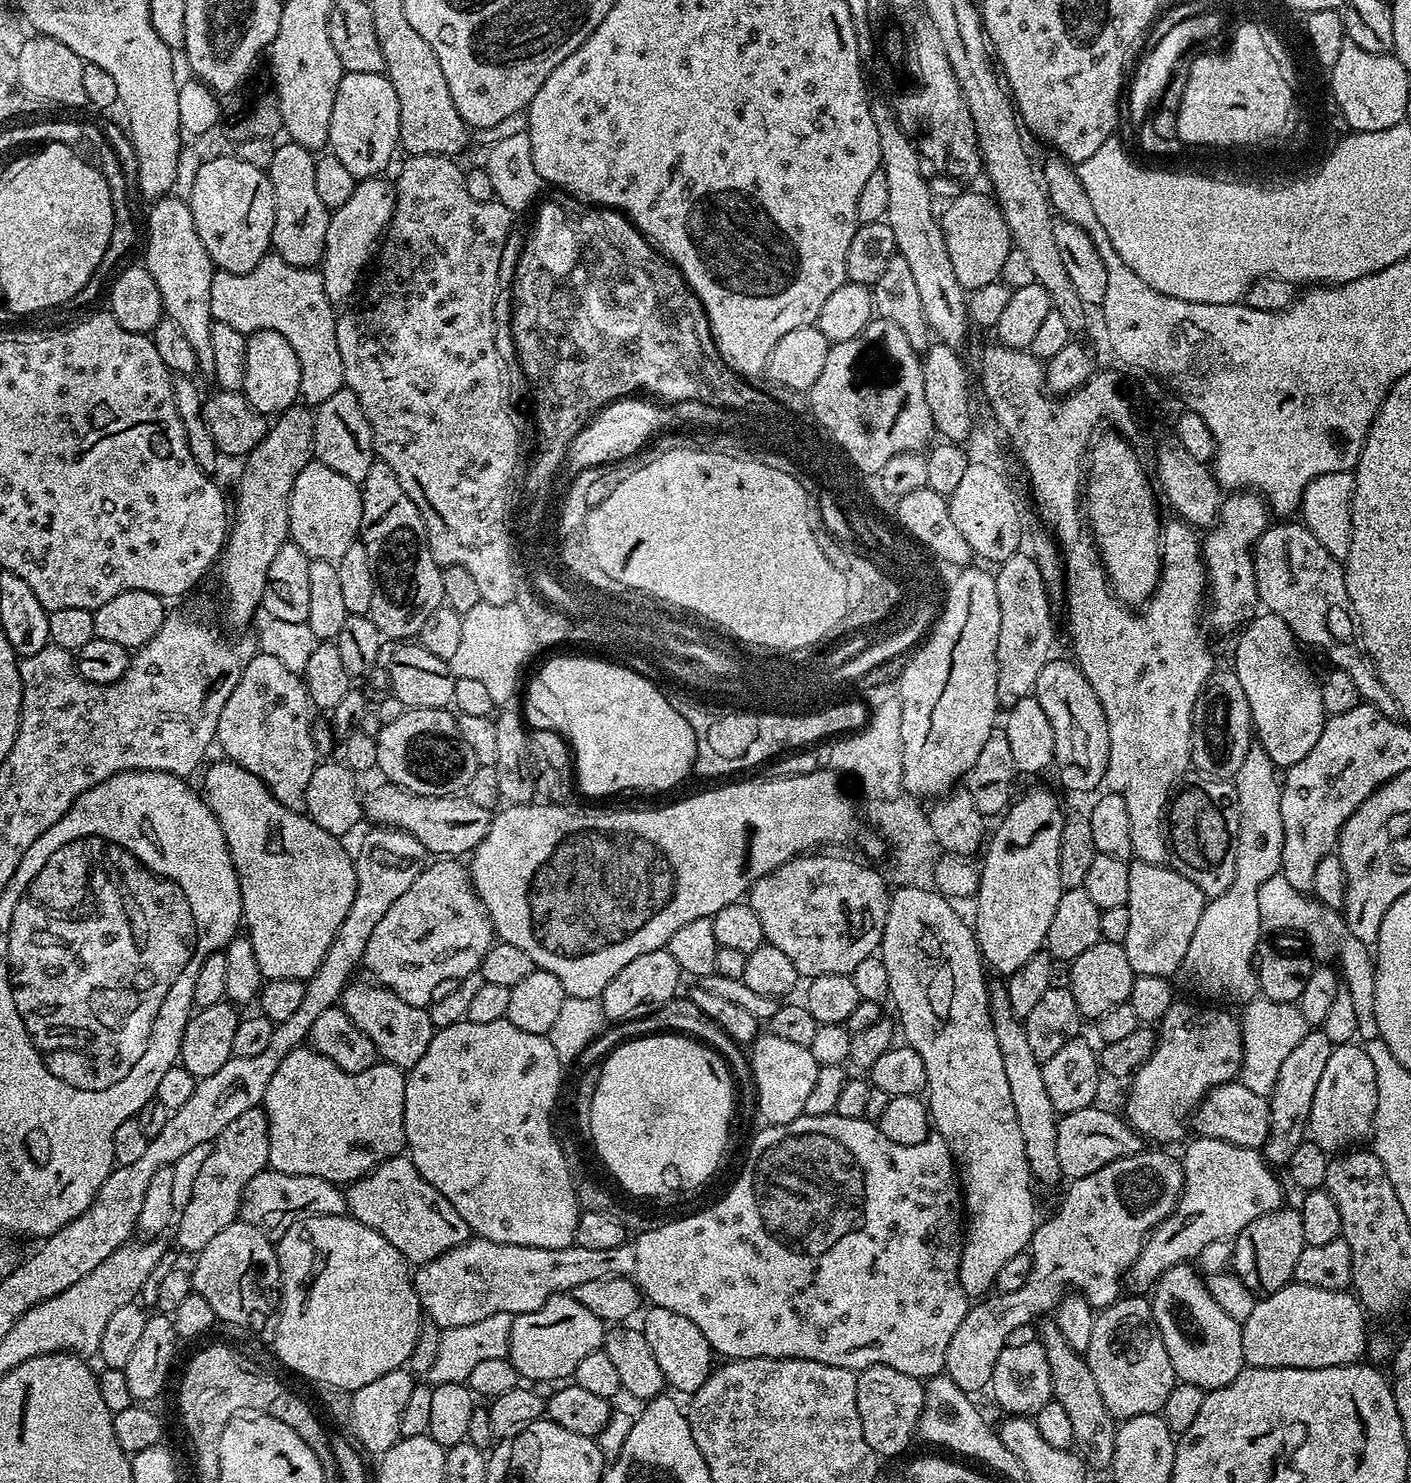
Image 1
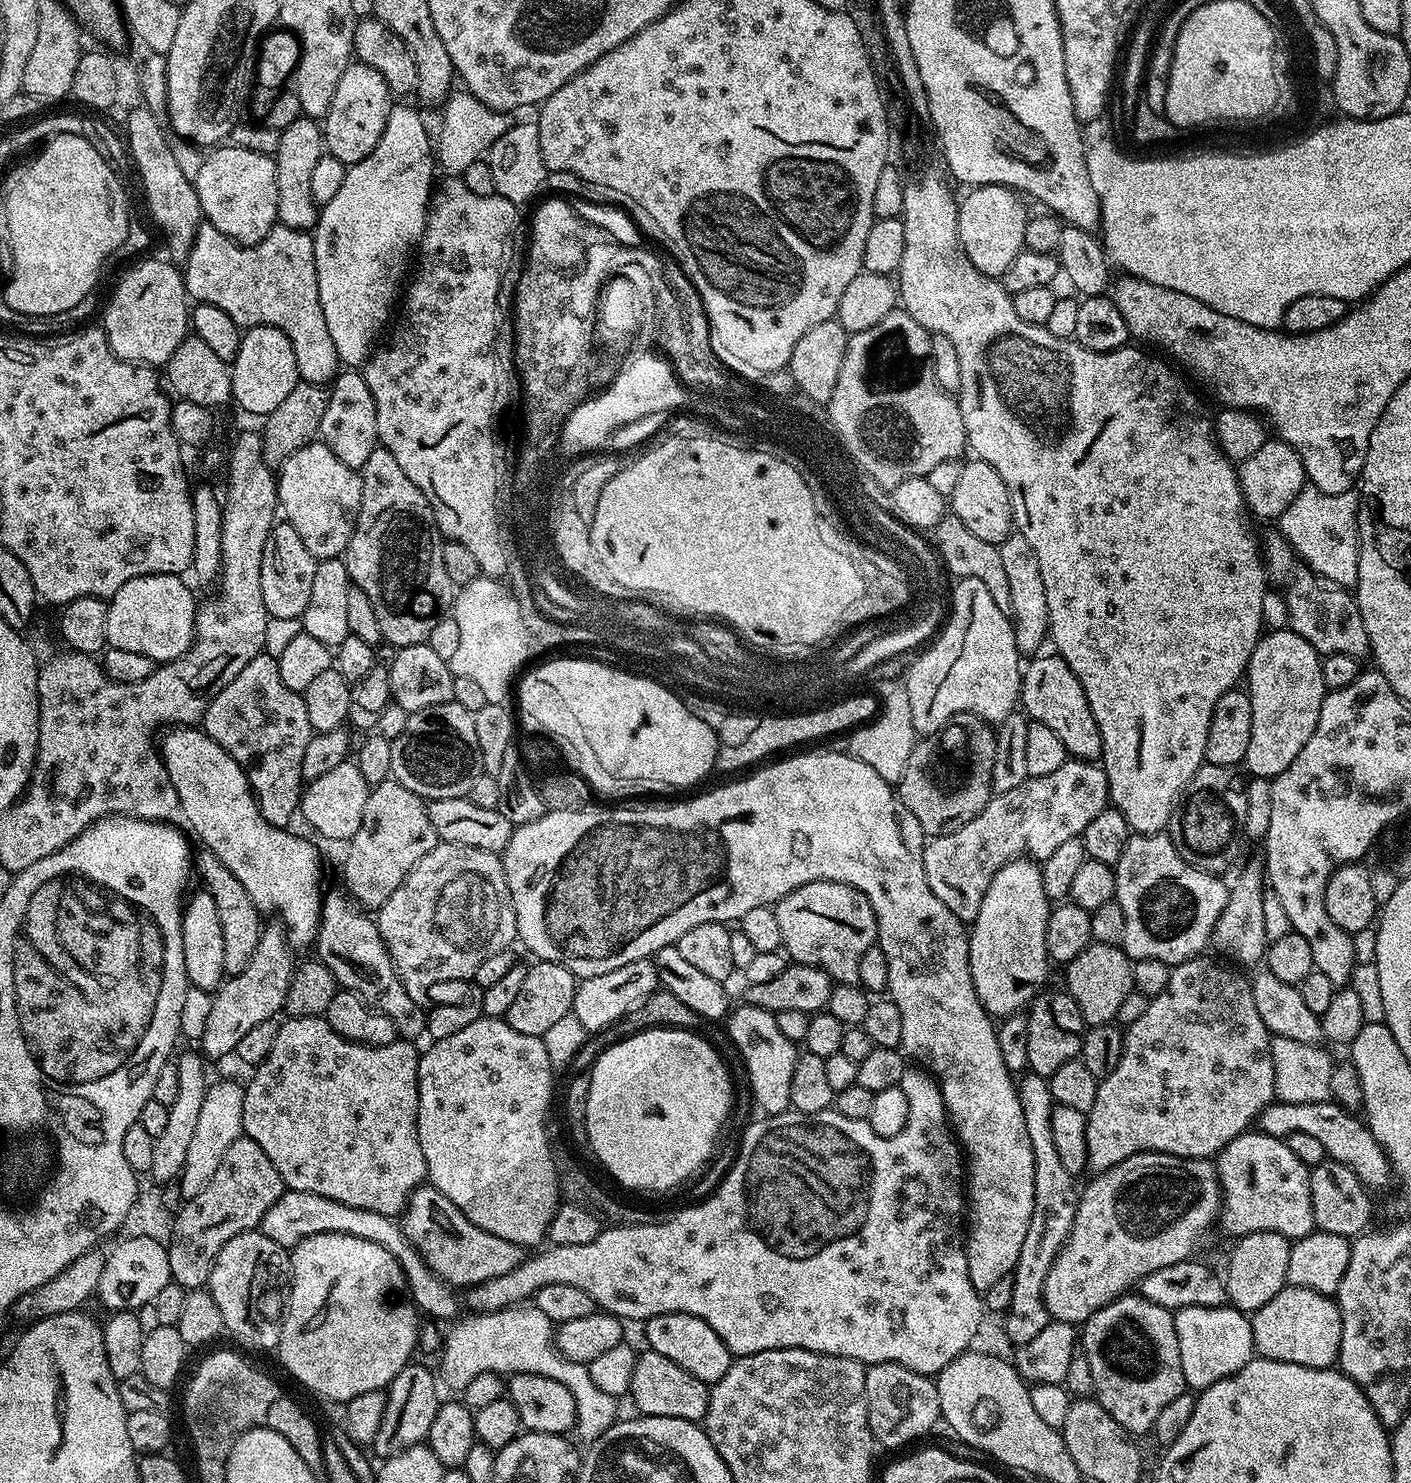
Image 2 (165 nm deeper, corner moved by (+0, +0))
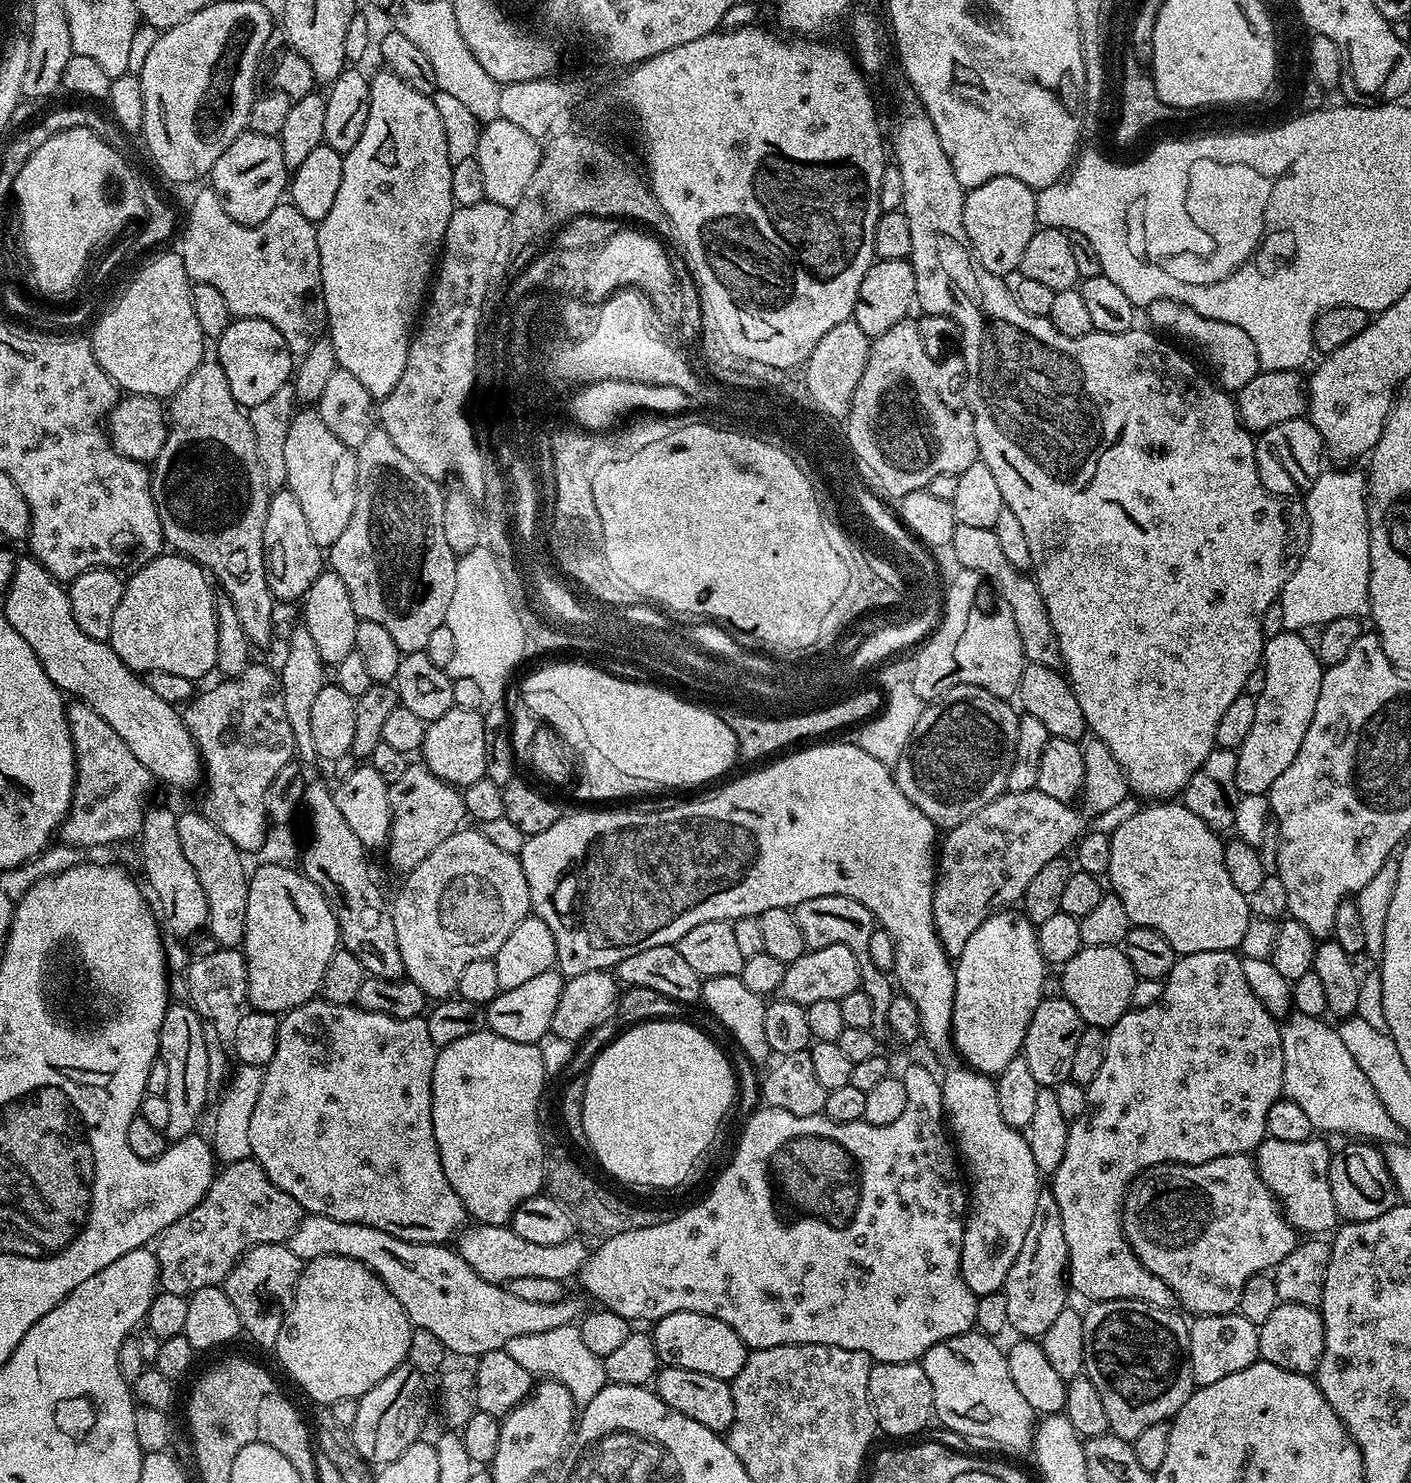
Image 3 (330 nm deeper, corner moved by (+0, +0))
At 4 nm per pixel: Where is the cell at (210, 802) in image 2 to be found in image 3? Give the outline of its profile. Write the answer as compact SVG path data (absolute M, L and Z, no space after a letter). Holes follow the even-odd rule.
M24 554L16 561L12 581L8 591L3 593L2 600L2 610L10 626L14 626L14 630L18 630L22 638L26 638L38 662L42 662L42 670L46 670L50 682L54 682L54 686L69 697L89 704L95 712L102 714L102 718L110 722L110 730L114 730L118 738L122 738L122 742L130 746L130 754L134 754L134 758L138 758L138 762L142 762L142 766L146 766L146 770L150 770L150 774L157 781L165 780L176 788L192 788L196 783L201 783L200 749L193 742L188 727L184 725L184 717L178 711L177 705L158 698L158 694L150 690L147 679L141 678L128 668L126 662L122 662L122 658L114 654L108 641L90 638L90 634L79 628L78 622L74 622L70 598L61 581L53 578L31 555Z

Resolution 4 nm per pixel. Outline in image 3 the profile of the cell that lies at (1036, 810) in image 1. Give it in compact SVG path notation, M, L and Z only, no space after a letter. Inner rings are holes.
M1020 910L995 912L966 942L966 950L955 961L954 1014L952 1015L952 1041L955 1051L967 1067L985 1074L999 1074L1009 1062L1021 1055L1030 1018L1041 1002L1042 980L1046 965L1038 950L1037 925L1028 921Z

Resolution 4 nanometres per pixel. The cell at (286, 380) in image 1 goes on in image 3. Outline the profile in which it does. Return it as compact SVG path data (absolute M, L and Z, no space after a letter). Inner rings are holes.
M262 318L233 319L226 330L215 341L214 359L222 366L230 384L230 394L247 410L258 406L265 398L271 398L283 384L294 376L294 353L286 346L286 338Z

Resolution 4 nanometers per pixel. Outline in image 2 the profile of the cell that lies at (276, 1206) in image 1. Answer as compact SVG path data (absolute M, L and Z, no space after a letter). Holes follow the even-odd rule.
M285 1190L282 1198L266 1210L259 1231L266 1234L278 1246L292 1249L302 1238L310 1238L314 1234L354 1234L358 1238L366 1238L366 1242L374 1242L382 1246L382 1250L390 1250L404 1271L404 1283L407 1295L425 1317L436 1322L451 1321L460 1304L456 1301L457 1293L444 1281L439 1280L426 1266L426 1262L414 1250L414 1246L406 1238L403 1227L393 1217L378 1214L378 1210L358 1210L354 1206L346 1206L346 1202L338 1202L334 1198L322 1198L322 1194L306 1194Z

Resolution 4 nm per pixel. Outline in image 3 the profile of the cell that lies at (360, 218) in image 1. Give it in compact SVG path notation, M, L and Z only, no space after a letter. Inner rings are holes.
M380 70L376 77L372 76L368 89L370 90L370 110L366 114L366 126L362 126L362 134L358 142L354 142L349 152L343 153L342 186L338 186L338 194L334 197L334 206L330 206L330 214L326 214L326 218L319 221L316 237L318 238L320 273L328 315L326 336L334 346L336 363L350 374L354 374L354 378L358 378L358 382L366 386L366 390L372 397L383 398L391 394L394 386L398 386L398 378L402 378L402 370L406 370L408 341L414 335L418 313L430 291L430 281L433 279L434 269L438 264L438 253L441 251L446 226L450 222L454 207L450 194L450 174L453 164L446 154L446 130L442 130L442 118L438 118L438 110L434 110L431 96L414 90L414 86L402 82L402 78L398 78L396 74L387 70Z

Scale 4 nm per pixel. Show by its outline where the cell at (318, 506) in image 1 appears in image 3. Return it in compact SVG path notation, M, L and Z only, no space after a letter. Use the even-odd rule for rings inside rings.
M300 410L292 417L290 430L286 430L286 478L286 487L302 505L310 538L322 550L331 549L350 523L350 514L354 514L356 453L334 438L319 411Z

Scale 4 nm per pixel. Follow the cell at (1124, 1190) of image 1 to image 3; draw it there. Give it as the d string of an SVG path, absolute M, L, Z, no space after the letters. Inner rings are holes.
M1248 1154L1219 1156L1201 1164L1155 1164L1144 1169L1124 1196L1120 1227L1142 1266L1162 1278L1172 1288L1179 1307L1189 1308L1193 1317L1237 1311L1246 1282L1275 1269L1298 1243L1296 1229L1289 1226L1276 1197L1262 1182L1260 1170Z

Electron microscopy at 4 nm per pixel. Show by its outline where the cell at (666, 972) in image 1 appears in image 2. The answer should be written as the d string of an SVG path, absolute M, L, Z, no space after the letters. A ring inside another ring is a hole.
M655 959L626 962L626 966L610 970L610 974L583 977L576 986L571 1014L576 1016L588 1034L595 1034L638 1010L642 1002L646 1002L646 998L650 998L650 994L654 994L659 988L660 979Z

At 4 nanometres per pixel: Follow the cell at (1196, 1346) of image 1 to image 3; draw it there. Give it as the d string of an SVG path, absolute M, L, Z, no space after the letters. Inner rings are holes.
M1239 1311L1227 1312L1221 1316L1195 1317L1188 1329L1193 1385L1210 1386L1210 1382L1219 1382L1229 1374L1238 1374L1238 1370L1246 1370L1246 1366L1260 1359L1259 1337L1259 1327L1241 1316Z

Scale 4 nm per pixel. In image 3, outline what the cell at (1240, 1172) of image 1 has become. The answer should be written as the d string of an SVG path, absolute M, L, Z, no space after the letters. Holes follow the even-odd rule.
M1266 1138L1254 1149L1254 1163L1260 1170L1262 1182L1266 1182L1266 1186L1276 1197L1276 1203L1280 1205L1289 1226L1300 1234L1328 1234L1338 1224L1328 1173L1333 1149L1327 1148L1319 1139L1278 1142Z

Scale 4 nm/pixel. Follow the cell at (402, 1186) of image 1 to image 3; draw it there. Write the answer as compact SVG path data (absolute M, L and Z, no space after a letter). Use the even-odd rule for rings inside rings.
M476 1222L471 1226L465 1227L459 1235L458 1251L470 1270L474 1270L474 1274L486 1278L486 1282L491 1284L504 1286L514 1278L554 1278L568 1282L588 1260L589 1245L584 1245L579 1238L558 1242L558 1246L537 1246L534 1242L526 1242L526 1238L518 1238L511 1227L502 1224Z

